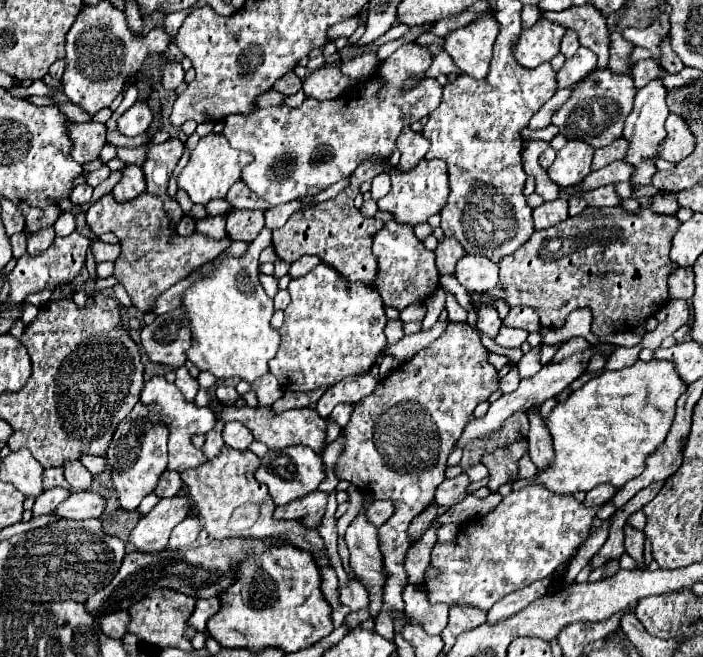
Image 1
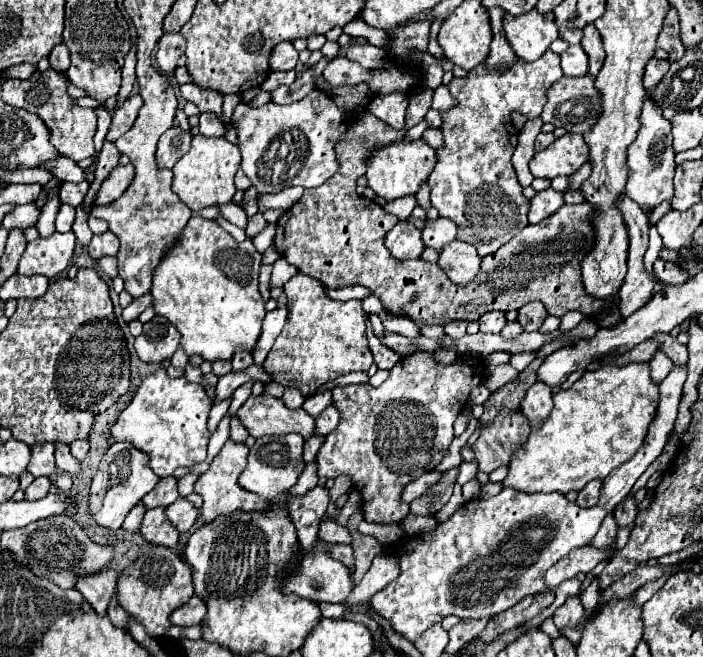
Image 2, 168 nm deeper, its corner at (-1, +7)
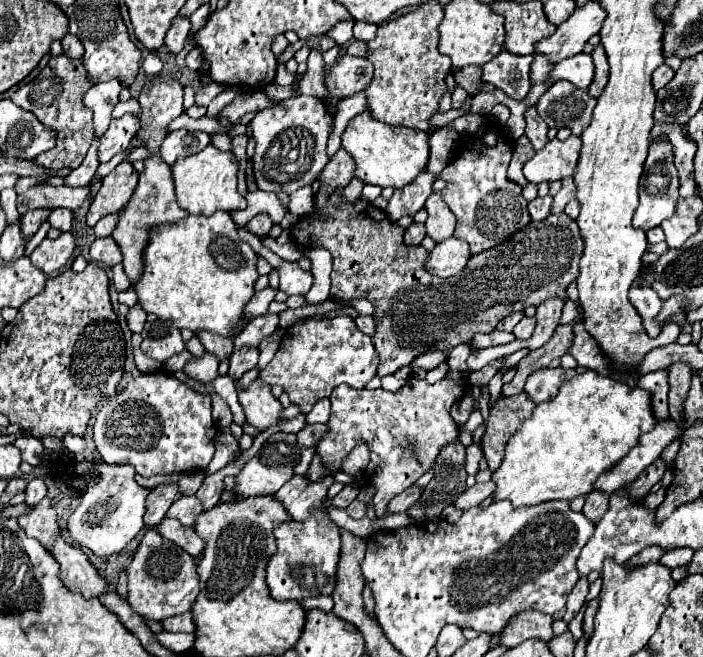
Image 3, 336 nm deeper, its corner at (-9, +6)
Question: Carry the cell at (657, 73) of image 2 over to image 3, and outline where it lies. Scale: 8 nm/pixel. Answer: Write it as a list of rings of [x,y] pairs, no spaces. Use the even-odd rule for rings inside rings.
[[[661,64],[655,72],[653,72],[653,88],[655,90],[661,90],[671,78],[673,78],[673,70],[667,66],[667,64]]]

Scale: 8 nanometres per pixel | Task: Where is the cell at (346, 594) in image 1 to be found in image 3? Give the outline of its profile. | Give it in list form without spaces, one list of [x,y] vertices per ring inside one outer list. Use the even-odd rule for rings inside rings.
[[[313,514],[305,522],[285,522],[275,530],[277,538],[277,554],[267,564],[267,586],[275,600],[305,600],[311,596],[331,596],[333,584],[337,584],[337,560],[341,558],[341,530],[331,522],[325,514]]]

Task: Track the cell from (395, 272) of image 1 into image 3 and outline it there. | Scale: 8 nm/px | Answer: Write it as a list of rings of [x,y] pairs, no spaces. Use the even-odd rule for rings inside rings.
[[[411,224],[405,230],[405,244],[407,246],[419,246],[425,238],[425,224]]]

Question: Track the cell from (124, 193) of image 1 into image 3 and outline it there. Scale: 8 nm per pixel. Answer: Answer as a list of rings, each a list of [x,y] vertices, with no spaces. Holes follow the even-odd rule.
[[[127,160],[121,162],[111,174],[107,174],[103,178],[103,186],[99,194],[91,202],[91,208],[87,212],[87,224],[95,226],[99,218],[119,212],[133,196],[135,186],[137,186],[137,176],[139,174]]]

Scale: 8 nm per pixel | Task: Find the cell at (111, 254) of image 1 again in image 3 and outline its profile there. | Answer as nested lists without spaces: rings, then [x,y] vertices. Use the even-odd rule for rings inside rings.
[[[111,236],[97,238],[91,244],[91,258],[105,266],[115,266],[121,262],[121,250],[117,248],[117,242]]]

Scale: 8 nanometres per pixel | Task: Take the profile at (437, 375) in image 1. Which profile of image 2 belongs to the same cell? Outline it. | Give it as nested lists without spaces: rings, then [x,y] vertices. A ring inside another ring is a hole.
[[[413,353],[403,357],[393,369],[389,379],[379,385],[371,387],[365,385],[347,385],[347,387],[333,387],[333,405],[337,407],[341,421],[329,433],[317,453],[317,475],[319,477],[339,477],[349,475],[355,483],[355,489],[361,493],[361,509],[365,521],[369,523],[401,523],[401,519],[409,513],[409,505],[401,503],[401,487],[417,479],[427,471],[433,471],[435,465],[445,457],[449,445],[453,441],[453,421],[463,411],[469,393],[473,387],[481,385],[483,381],[483,363],[477,359],[459,359],[451,365],[437,365],[433,353]]]

